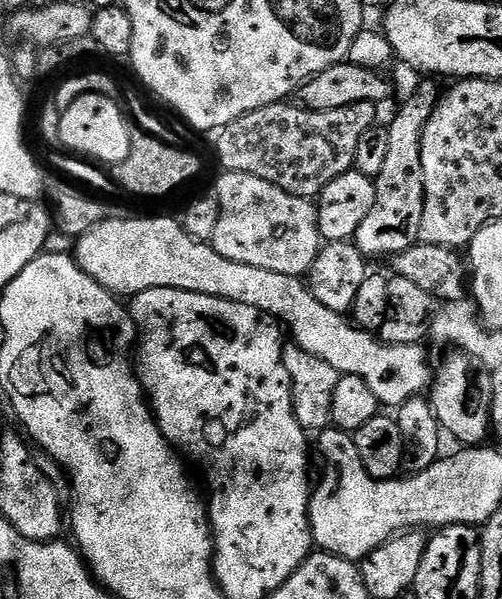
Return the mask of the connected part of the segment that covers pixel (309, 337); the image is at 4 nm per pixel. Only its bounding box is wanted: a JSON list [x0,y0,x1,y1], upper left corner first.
[72,217,432,408]

